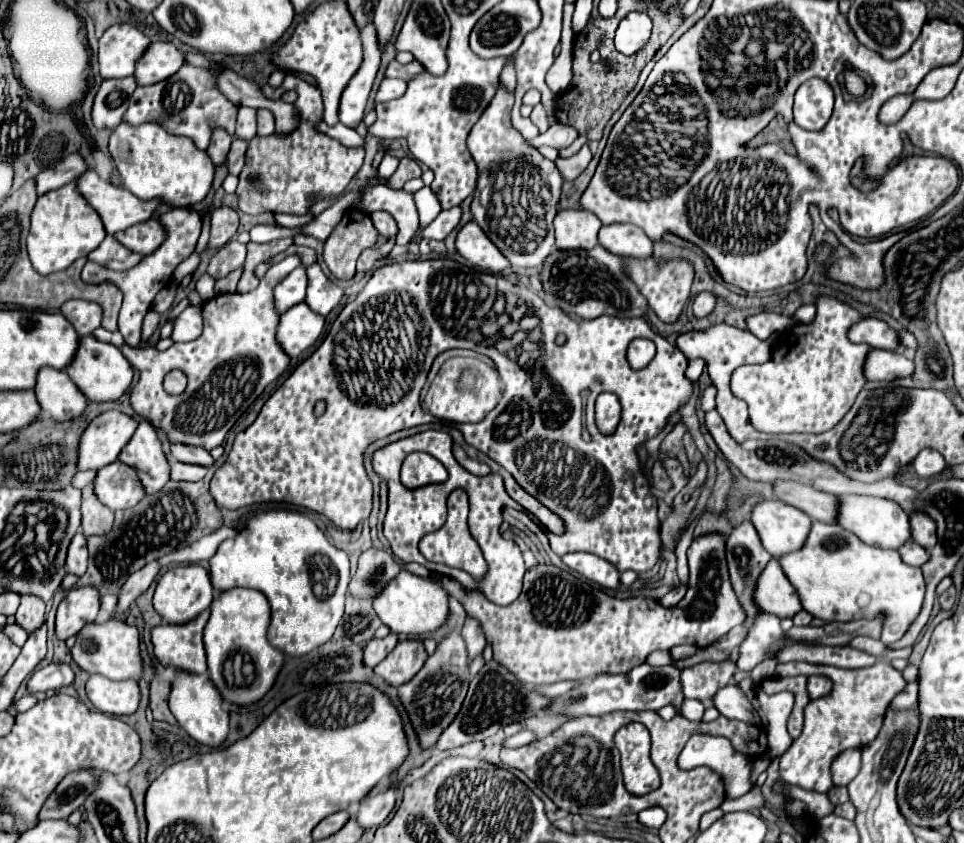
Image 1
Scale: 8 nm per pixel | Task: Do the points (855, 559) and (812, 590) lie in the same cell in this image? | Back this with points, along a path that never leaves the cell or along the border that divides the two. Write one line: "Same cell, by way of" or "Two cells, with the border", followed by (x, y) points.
Same cell, by way of (836, 581)

